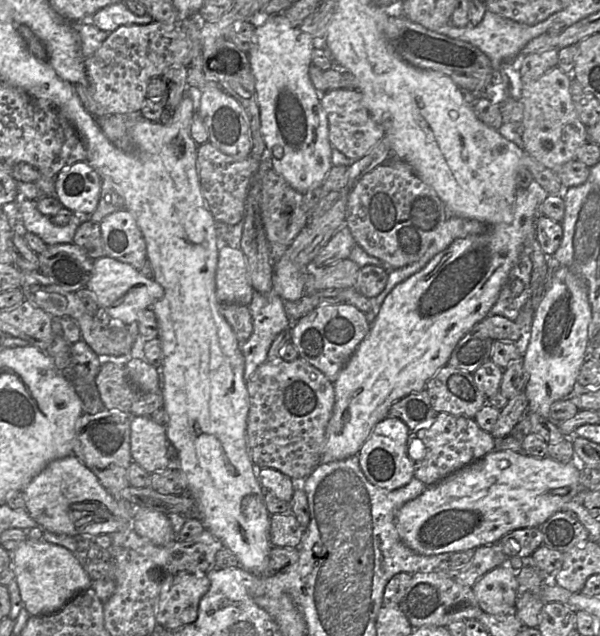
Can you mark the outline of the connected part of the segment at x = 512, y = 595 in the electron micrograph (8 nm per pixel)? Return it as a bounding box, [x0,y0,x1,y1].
[472,565,518,614]

